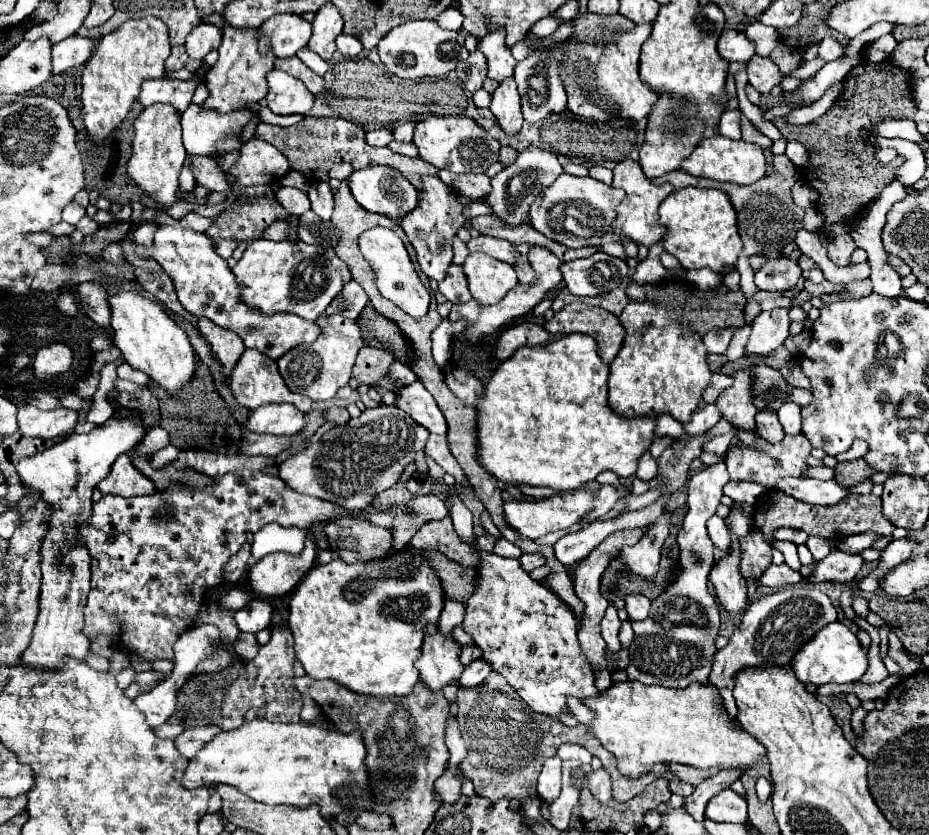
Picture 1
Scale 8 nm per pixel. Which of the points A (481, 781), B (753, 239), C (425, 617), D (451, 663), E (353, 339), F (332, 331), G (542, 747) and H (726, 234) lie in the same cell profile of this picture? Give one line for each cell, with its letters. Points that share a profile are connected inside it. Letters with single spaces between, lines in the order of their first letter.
A G
B
C
D
E F
H

